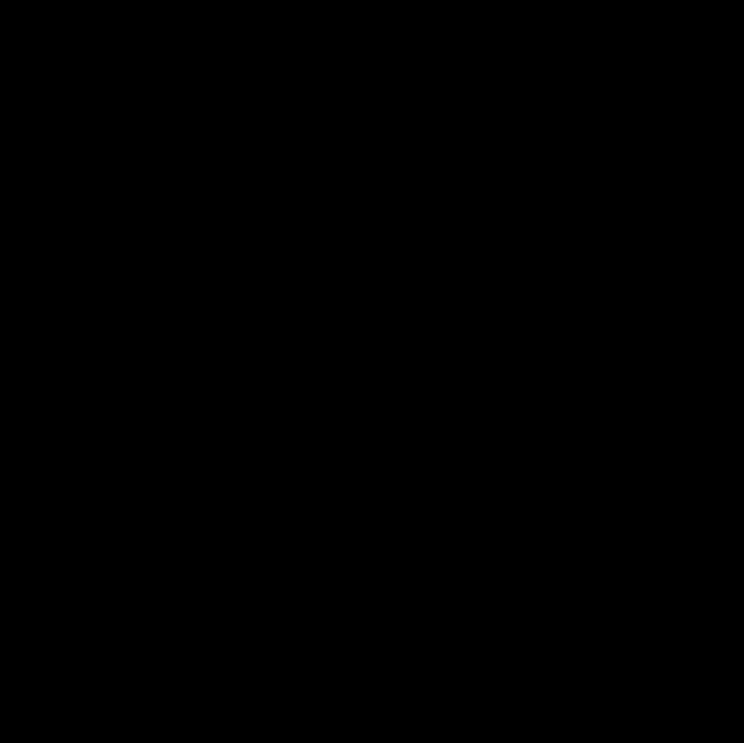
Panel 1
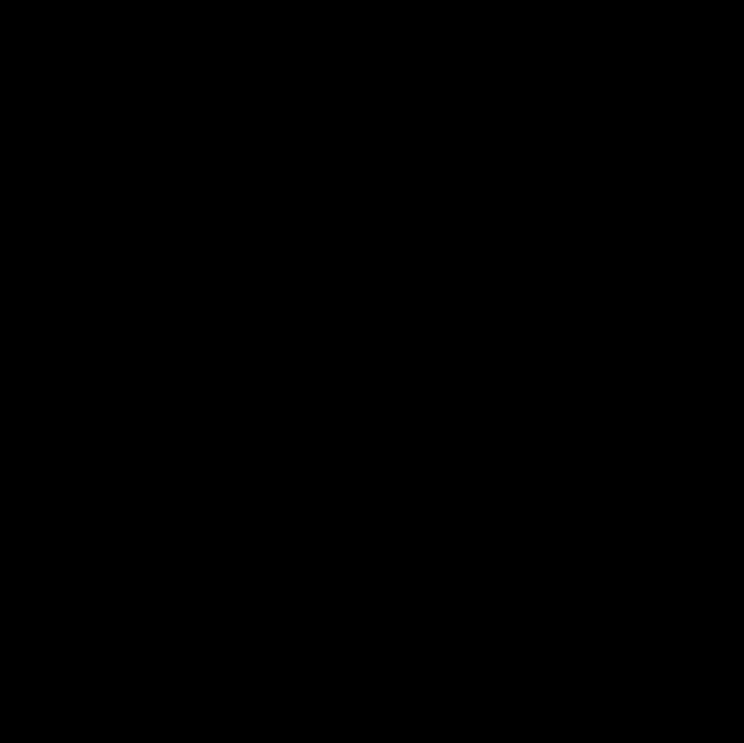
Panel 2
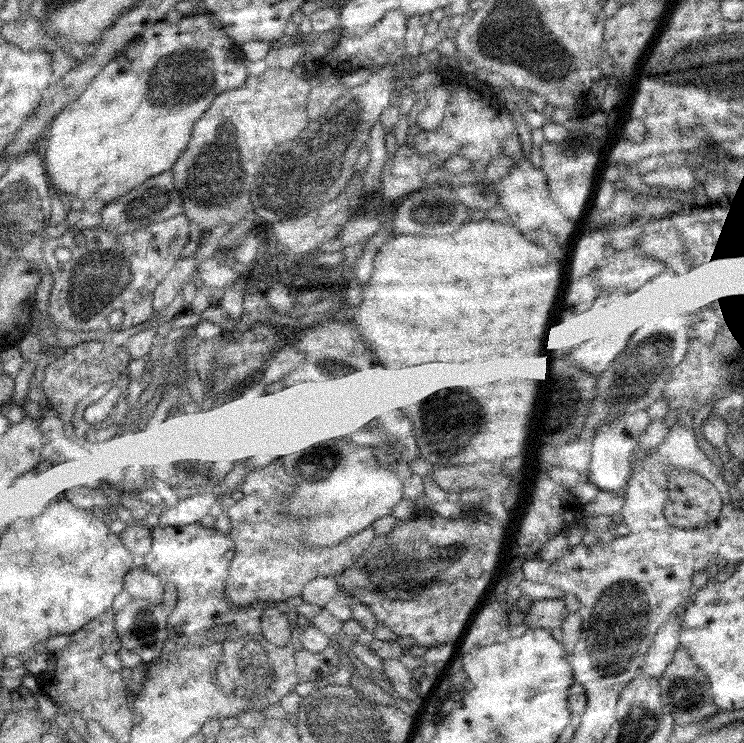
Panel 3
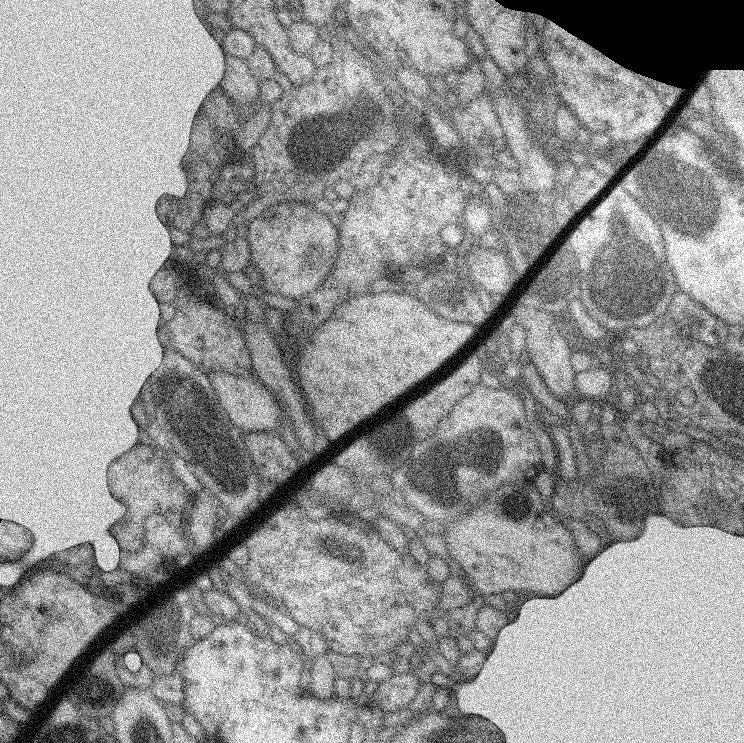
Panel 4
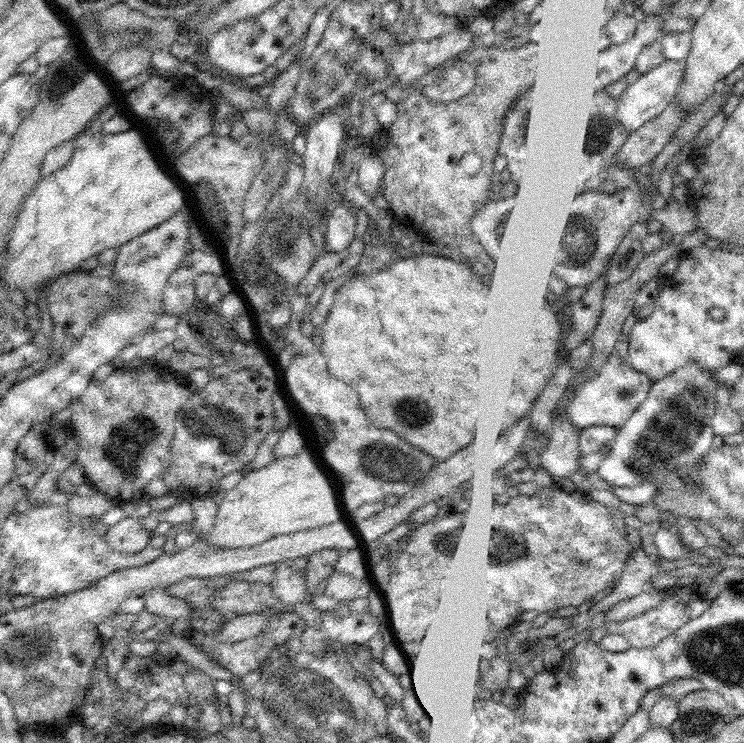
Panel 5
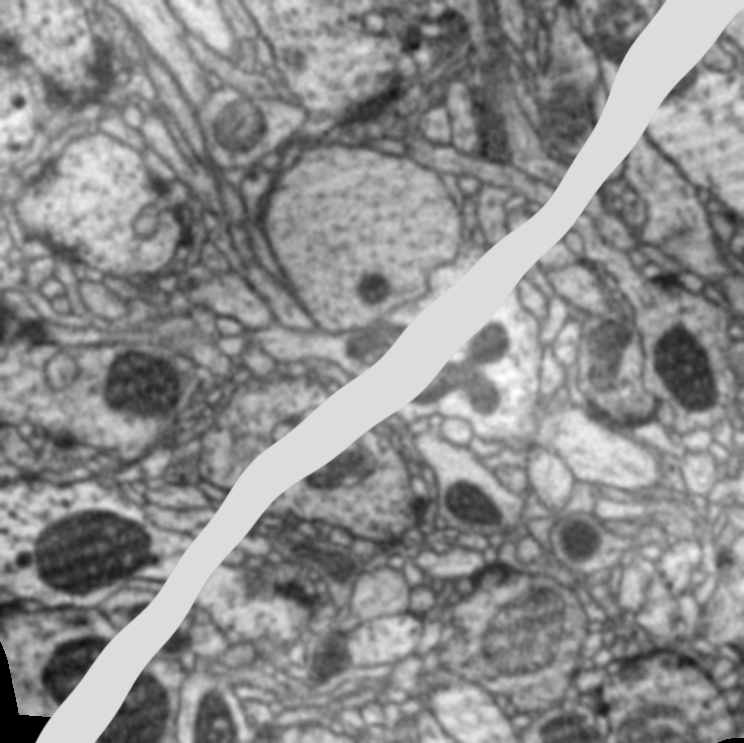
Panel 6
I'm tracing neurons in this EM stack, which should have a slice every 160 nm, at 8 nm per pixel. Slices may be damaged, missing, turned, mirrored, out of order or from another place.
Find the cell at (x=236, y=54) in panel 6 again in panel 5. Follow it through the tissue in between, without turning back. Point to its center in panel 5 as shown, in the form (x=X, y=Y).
(x=647, y=98)

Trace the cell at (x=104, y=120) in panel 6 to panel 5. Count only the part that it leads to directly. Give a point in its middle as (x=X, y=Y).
(x=617, y=301)

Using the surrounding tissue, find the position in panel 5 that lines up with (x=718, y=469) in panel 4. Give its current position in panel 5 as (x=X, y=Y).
(x=97, y=389)

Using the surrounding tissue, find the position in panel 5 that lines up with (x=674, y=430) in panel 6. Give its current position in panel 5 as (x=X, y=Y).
(x=154, y=507)

